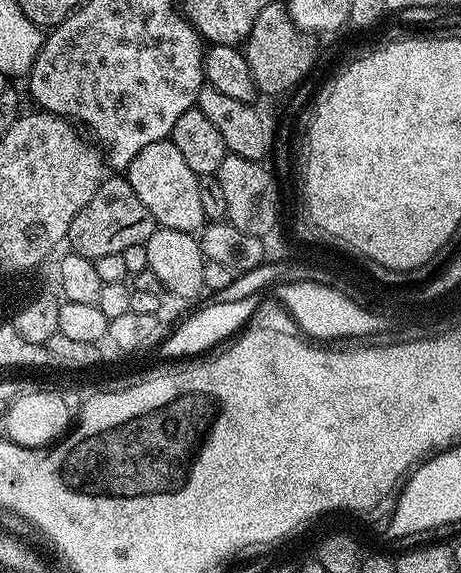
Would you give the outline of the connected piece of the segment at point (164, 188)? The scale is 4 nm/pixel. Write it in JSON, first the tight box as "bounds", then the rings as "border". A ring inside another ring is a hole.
{"bounds":[126,140,205,232],"border":[[[170,140],[146,144],[146,148],[142,148],[138,156],[134,156],[127,168],[126,177],[130,188],[138,192],[138,200],[142,200],[146,208],[150,208],[150,216],[154,216],[160,226],[196,232],[200,225],[205,225],[202,200],[198,196],[199,177],[190,172],[186,160]]]}

